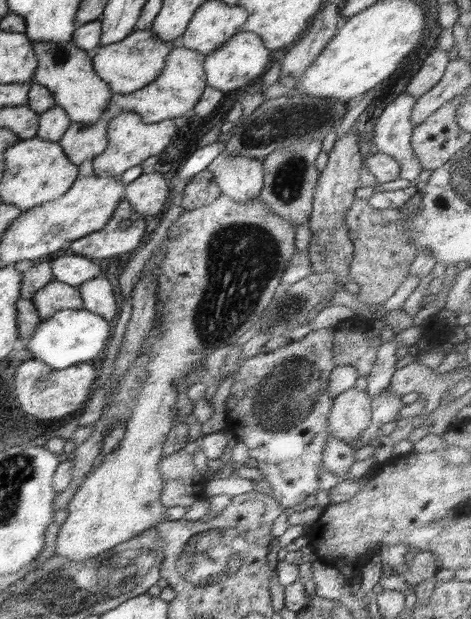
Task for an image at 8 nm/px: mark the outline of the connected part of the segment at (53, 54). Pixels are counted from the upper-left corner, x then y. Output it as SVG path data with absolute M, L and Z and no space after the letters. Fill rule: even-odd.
M72 40L66 42L32 42L38 61L31 82L51 91L55 103L60 105L72 122L95 123L108 108L113 95L111 88L94 70L92 54L79 49Z

